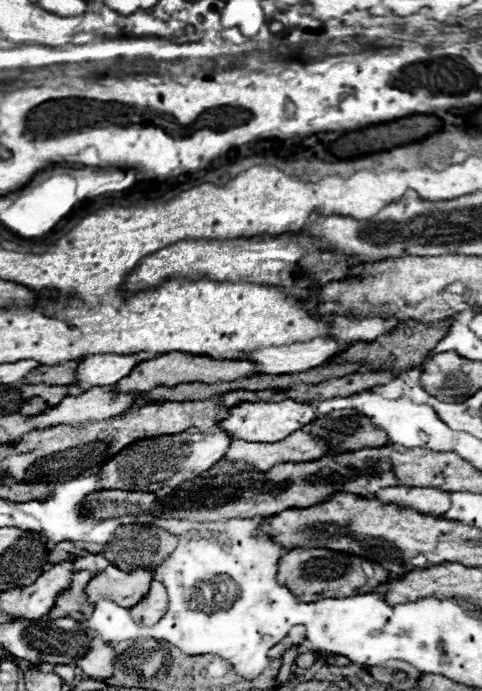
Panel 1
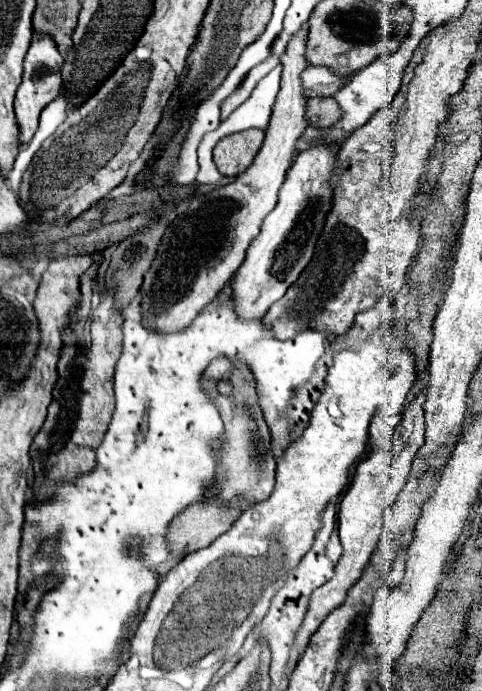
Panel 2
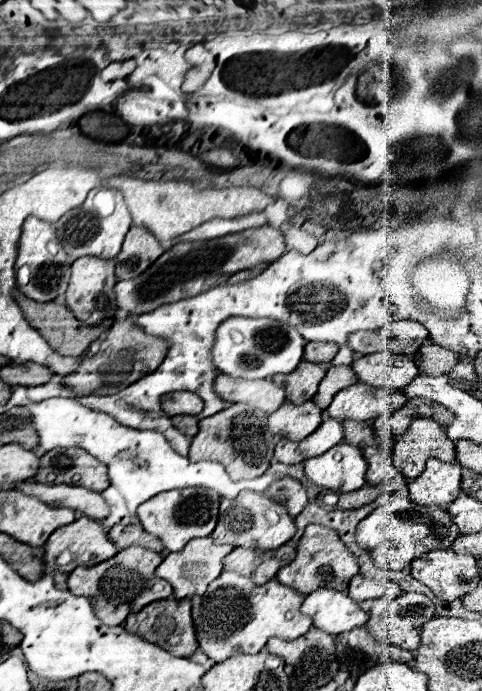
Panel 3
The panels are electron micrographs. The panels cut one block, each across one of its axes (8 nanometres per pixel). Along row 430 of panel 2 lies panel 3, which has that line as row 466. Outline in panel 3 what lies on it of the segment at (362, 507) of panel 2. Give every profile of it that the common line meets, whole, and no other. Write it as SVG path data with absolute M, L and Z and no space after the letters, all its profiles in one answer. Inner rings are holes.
M428 418L412 420L410 428L398 436L394 444L394 468L408 480L424 472L426 460L438 458L454 462L454 442L444 434L444 428Z

